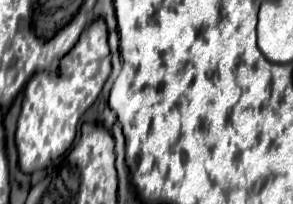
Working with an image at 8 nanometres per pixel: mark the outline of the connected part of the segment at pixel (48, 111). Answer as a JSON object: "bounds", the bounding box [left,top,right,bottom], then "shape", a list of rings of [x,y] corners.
{"bounds":[16,18,112,174],"shape":[[[96,18],[84,28],[80,40],[74,48],[60,58],[50,68],[36,72],[26,88],[22,100],[22,112],[16,128],[16,146],[18,146],[18,164],[20,170],[32,174],[46,168],[54,158],[64,154],[76,136],[76,124],[80,116],[94,104],[104,82],[112,70],[110,48],[108,48],[108,30],[104,18]]]}

